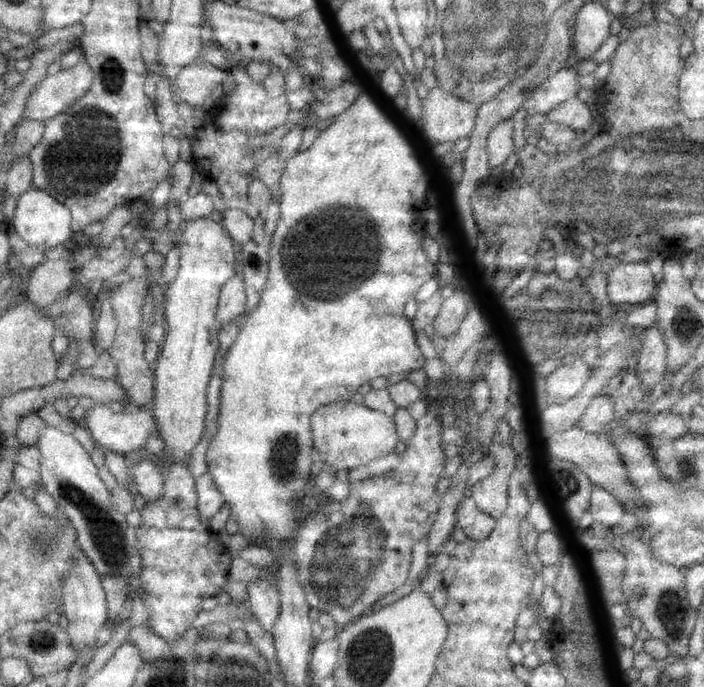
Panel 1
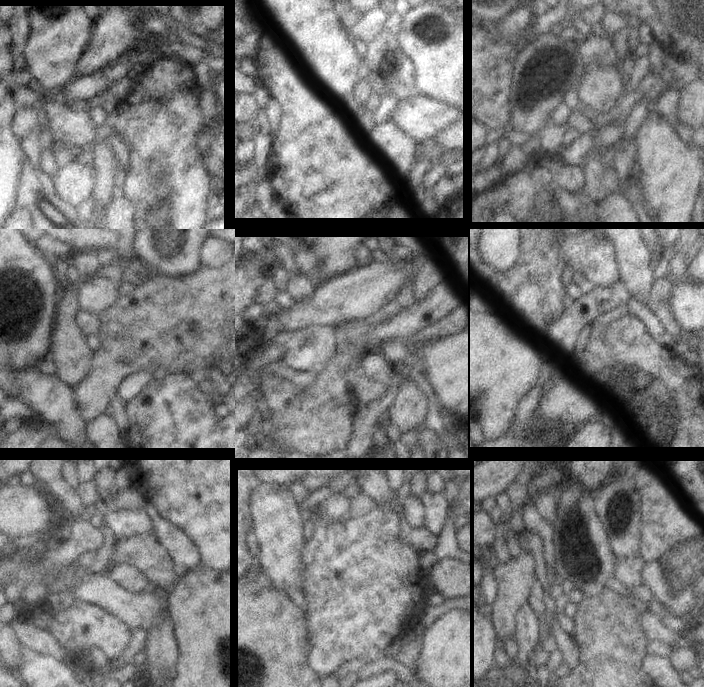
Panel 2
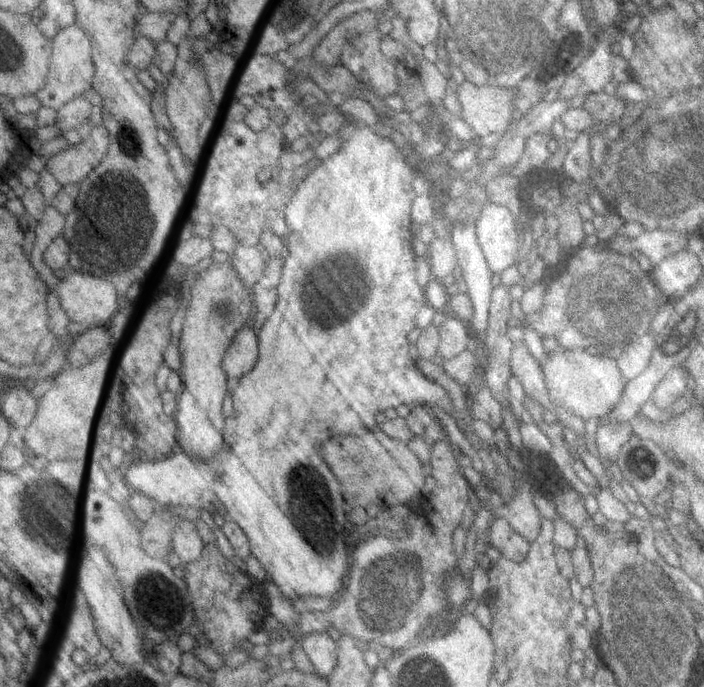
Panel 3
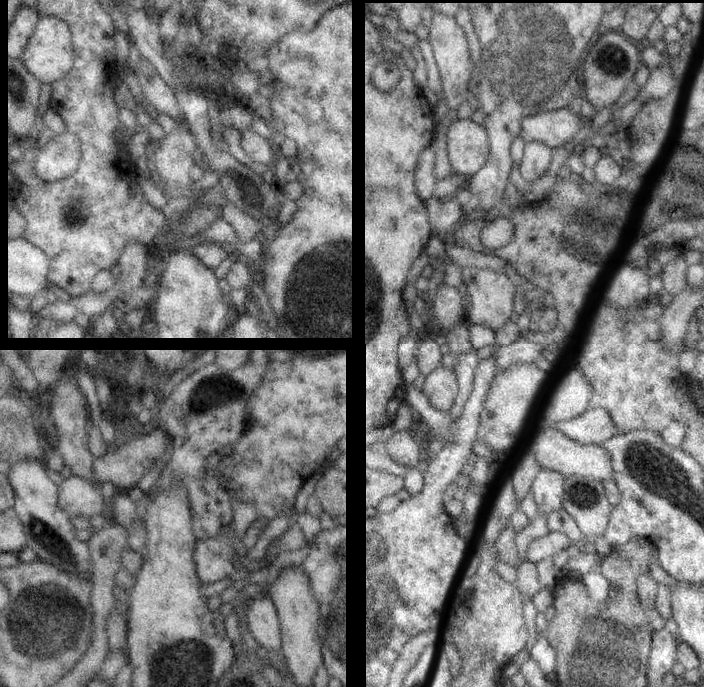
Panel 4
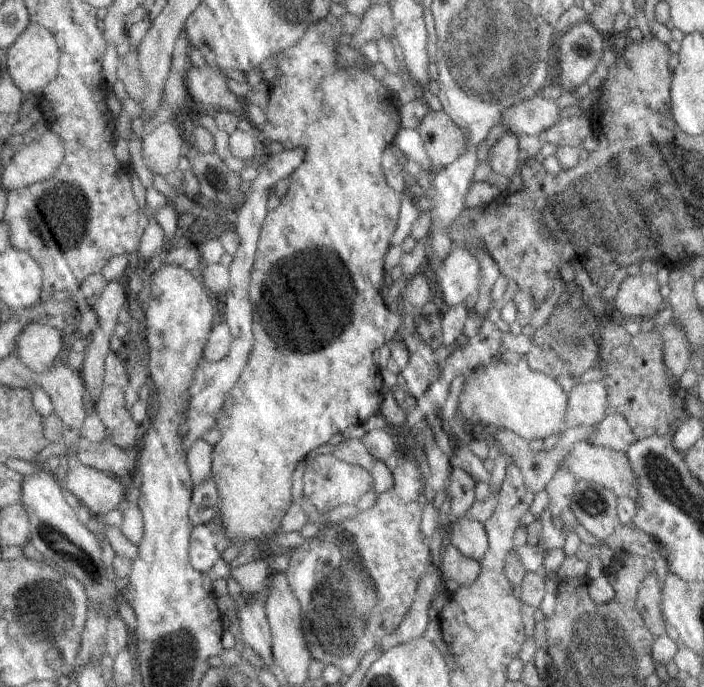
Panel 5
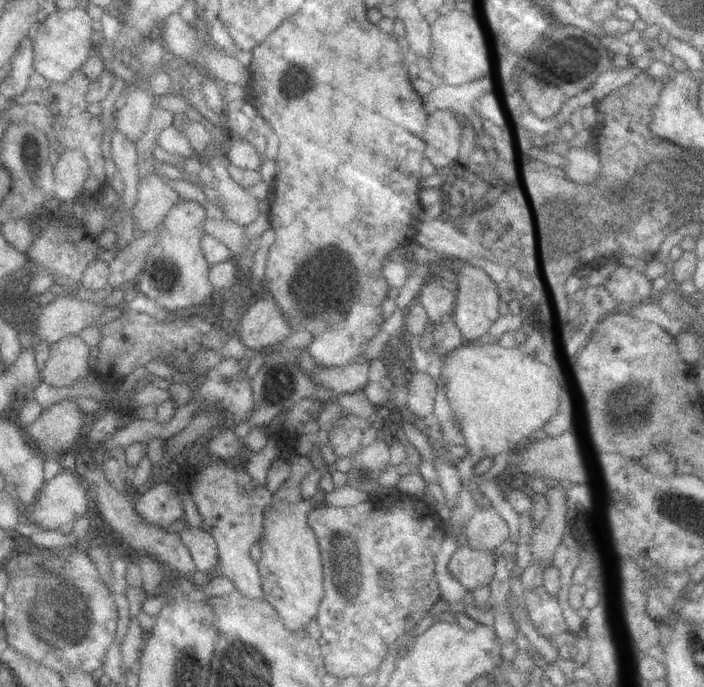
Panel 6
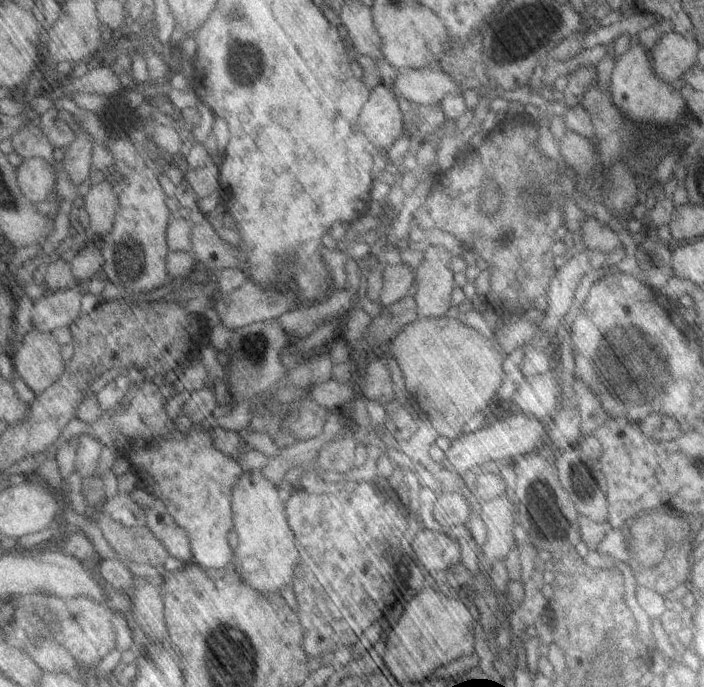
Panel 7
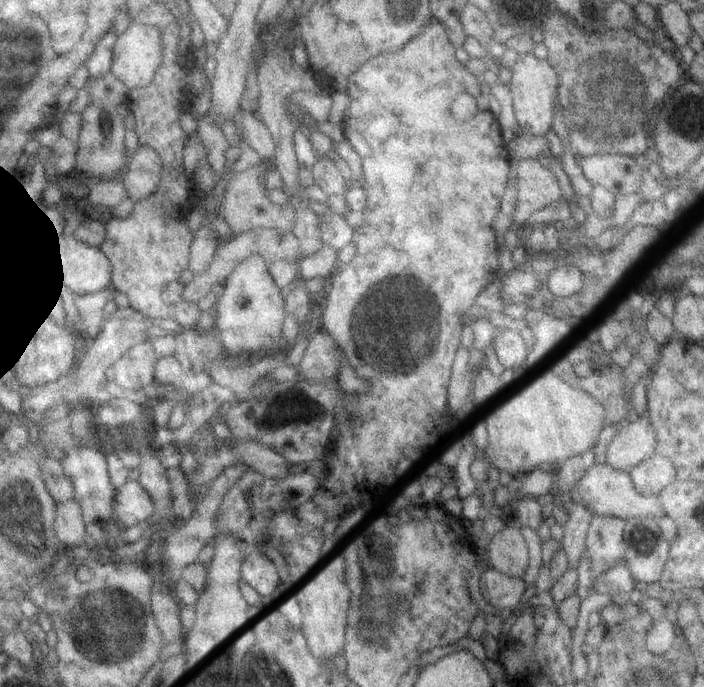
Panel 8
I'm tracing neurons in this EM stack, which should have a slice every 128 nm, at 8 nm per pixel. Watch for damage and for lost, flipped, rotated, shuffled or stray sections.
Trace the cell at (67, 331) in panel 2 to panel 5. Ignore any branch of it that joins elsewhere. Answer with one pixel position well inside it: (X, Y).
(40, 346)

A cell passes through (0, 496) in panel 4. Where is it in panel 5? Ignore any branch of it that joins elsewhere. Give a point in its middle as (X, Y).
(6, 486)

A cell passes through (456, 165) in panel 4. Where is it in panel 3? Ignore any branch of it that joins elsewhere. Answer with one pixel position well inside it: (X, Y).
(485, 111)

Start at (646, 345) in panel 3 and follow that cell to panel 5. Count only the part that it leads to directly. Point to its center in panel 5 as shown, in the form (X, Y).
(586, 406)

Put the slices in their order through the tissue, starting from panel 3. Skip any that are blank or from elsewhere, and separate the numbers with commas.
3, 1, 5, 4, 8, 6, 7, 2

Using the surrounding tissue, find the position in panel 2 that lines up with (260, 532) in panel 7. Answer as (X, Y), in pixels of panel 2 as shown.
(282, 552)

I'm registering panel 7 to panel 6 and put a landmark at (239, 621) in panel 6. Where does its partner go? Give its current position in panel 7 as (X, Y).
(222, 611)

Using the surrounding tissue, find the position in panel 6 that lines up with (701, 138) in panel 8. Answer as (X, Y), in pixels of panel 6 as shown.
(581, 75)

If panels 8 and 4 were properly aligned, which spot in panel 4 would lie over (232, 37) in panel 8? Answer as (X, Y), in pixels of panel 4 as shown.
(147, 21)

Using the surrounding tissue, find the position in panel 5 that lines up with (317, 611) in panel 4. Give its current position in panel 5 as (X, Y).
(303, 597)

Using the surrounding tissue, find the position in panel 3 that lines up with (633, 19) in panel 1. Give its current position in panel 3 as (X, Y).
(643, 4)

